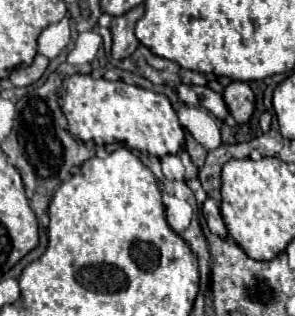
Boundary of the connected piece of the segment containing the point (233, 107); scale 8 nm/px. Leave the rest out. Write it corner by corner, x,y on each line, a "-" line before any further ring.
232,82
230,86
226,86
222,96
224,96
224,102
228,104
230,114
238,124
246,124
252,118
256,98
252,88
246,82

